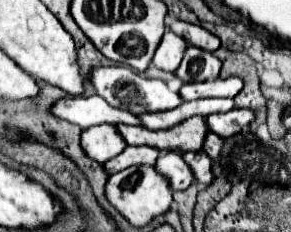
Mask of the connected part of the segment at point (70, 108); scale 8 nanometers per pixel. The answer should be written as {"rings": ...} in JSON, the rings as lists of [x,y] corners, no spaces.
{"rings":[[[67,97],[61,99],[53,107],[53,115],[59,119],[67,119],[81,129],[87,129],[91,125],[103,125],[103,123],[125,123],[125,125],[143,125],[137,115],[131,115],[129,111],[111,107],[101,97]]]}

